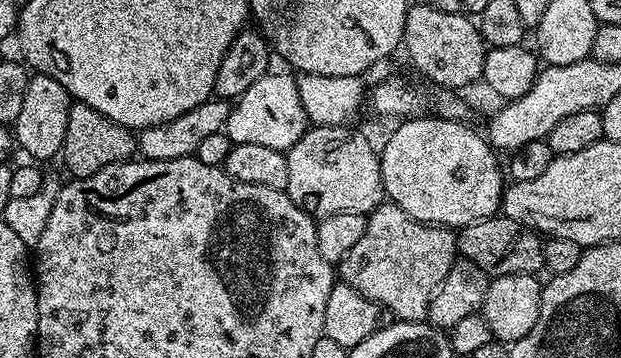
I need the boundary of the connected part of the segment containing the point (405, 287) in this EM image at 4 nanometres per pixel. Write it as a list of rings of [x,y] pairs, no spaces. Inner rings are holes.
[[[385,200],[367,215],[365,236],[349,248],[349,252],[337,264],[337,274],[342,285],[352,286],[361,296],[381,304],[391,313],[392,319],[401,322],[422,322],[429,312],[431,297],[449,276],[457,257],[457,234],[446,226],[433,226],[429,222],[419,222],[405,213],[394,202]]]

